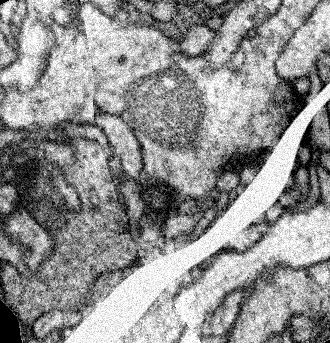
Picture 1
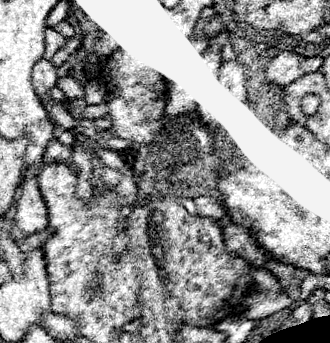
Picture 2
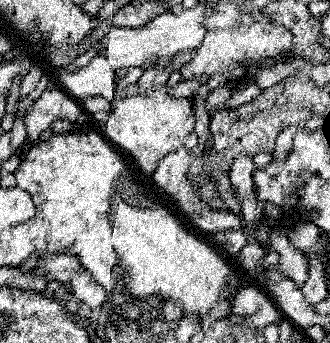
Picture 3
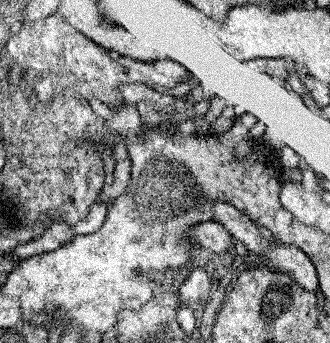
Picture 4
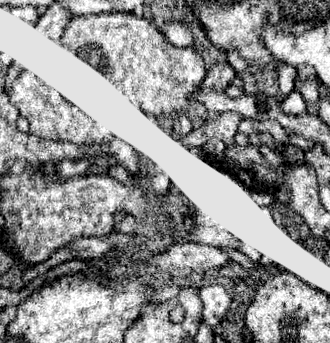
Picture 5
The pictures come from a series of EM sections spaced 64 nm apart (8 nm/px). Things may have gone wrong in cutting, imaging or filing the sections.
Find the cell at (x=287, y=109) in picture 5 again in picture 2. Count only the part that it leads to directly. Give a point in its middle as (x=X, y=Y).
(x=72, y=90)

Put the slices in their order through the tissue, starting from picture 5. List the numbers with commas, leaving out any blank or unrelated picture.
5, 2, 4, 1, 3

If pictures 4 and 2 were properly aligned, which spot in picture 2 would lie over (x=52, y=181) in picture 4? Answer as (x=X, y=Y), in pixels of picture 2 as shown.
(x=192, y=262)

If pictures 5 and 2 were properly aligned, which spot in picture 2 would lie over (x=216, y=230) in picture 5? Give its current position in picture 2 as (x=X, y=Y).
(x=176, y=110)

